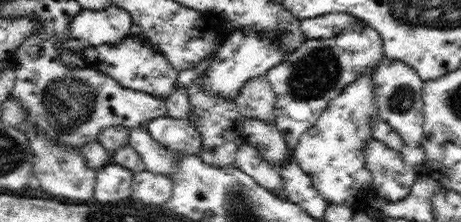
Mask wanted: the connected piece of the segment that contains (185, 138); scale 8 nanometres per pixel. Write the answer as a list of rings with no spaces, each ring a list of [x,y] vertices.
[[[168,115],[149,120],[141,126],[148,128],[150,136],[153,136],[162,146],[176,153],[196,155],[201,149],[200,135],[187,118],[170,118]]]

